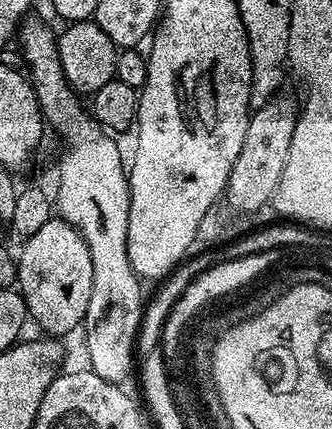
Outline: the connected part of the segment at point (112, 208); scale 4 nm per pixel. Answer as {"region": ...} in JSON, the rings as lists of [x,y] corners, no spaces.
{"region":[[[31,19],[23,20],[17,34],[17,44],[22,44],[22,57],[26,60],[25,68],[28,70],[28,80],[34,86],[34,93],[38,97],[38,105],[42,109],[42,116],[45,124],[50,125],[56,132],[62,136],[62,141],[67,145],[67,149],[63,151],[62,158],[58,161],[58,197],[53,198],[52,205],[56,210],[57,216],[61,220],[66,221],[73,229],[77,229],[79,235],[84,239],[84,243],[88,247],[88,255],[92,255],[92,295],[88,299],[88,311],[86,312],[86,320],[84,322],[84,330],[86,329],[86,353],[90,356],[88,361],[89,368],[94,370],[96,375],[100,375],[100,379],[108,379],[115,383],[125,382],[125,377],[131,376],[132,370],[136,365],[136,342],[138,340],[138,328],[140,327],[140,319],[142,318],[142,310],[144,308],[144,292],[142,293],[143,282],[140,280],[137,273],[134,272],[132,263],[128,259],[128,211],[130,210],[130,178],[128,176],[127,166],[122,166],[122,153],[118,150],[118,145],[113,141],[111,134],[103,129],[93,116],[82,106],[83,98],[74,92],[74,88],[68,83],[68,79],[64,75],[64,67],[60,63],[60,55],[58,54],[58,38],[55,30],[50,30],[42,21],[30,21]]]}

